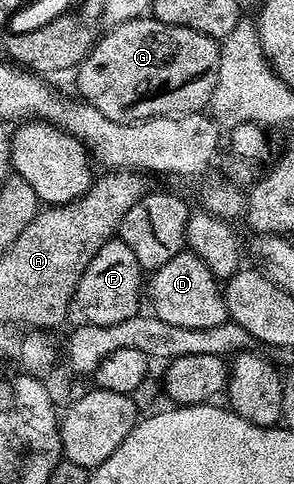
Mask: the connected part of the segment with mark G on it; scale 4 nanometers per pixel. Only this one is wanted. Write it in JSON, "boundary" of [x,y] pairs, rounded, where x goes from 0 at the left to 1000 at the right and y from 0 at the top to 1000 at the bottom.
{"boundary":[[[517,35],[449,39],[401,56],[367,58],[303,103],[303,116],[255,140],[259,194],[337,225],[350,242],[395,254],[476,254],[486,246],[653,238],[714,219],[731,167],[745,159],[748,116],[748,87],[690,68],[663,68],[663,60],[554,52],[554,43]]]}

